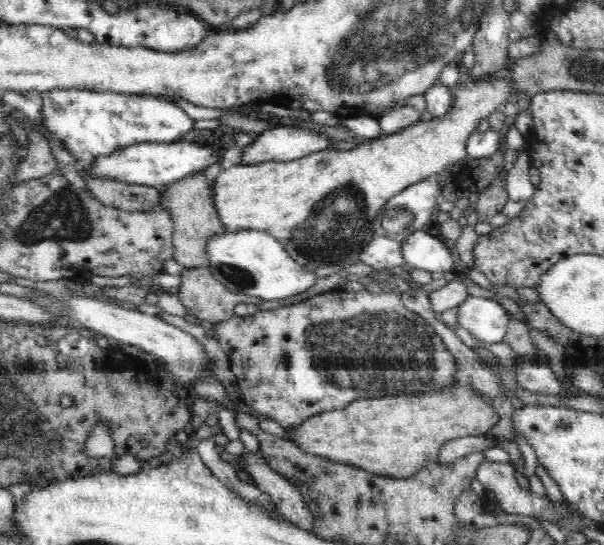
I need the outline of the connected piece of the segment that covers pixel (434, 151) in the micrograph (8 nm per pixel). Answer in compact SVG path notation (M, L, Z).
M502 71L503 77L489 75L484 79L460 81L454 92L455 101L443 118L423 119L402 128L399 132L382 135L374 140L365 140L353 150L323 149L311 151L295 160L257 162L255 165L234 165L222 169L214 181L214 204L225 230L263 230L271 234L300 265L327 266L343 262L345 266L353 260L358 262L358 254L373 240L372 220L381 208L405 188L427 179L449 164L468 156L466 138L476 130L476 126L489 114L507 104L516 92L509 80L509 71Z

